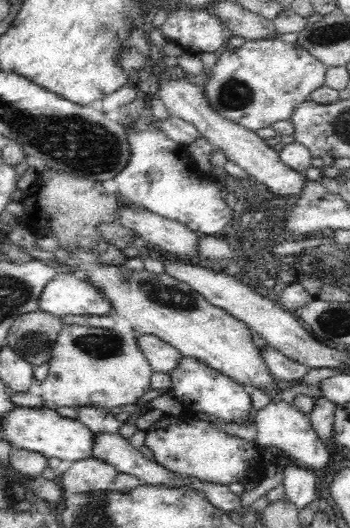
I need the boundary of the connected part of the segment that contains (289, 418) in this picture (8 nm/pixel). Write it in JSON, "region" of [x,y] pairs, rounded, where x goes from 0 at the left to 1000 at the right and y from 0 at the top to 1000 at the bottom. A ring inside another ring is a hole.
{"region":[[[771,759],[766,767],[729,782],[726,801],[734,813],[731,839],[740,848],[769,845],[800,850],[800,866],[871,888],[934,888],[946,873],[943,850],[917,835],[877,782],[851,777],[843,767],[811,759]]]}

